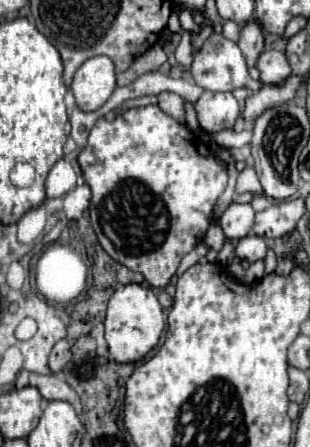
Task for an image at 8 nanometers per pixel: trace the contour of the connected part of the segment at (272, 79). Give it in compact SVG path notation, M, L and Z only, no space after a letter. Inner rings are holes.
M264 51L258 59L258 69L262 73L260 81L266 85L280 85L290 77L290 65L282 51Z

